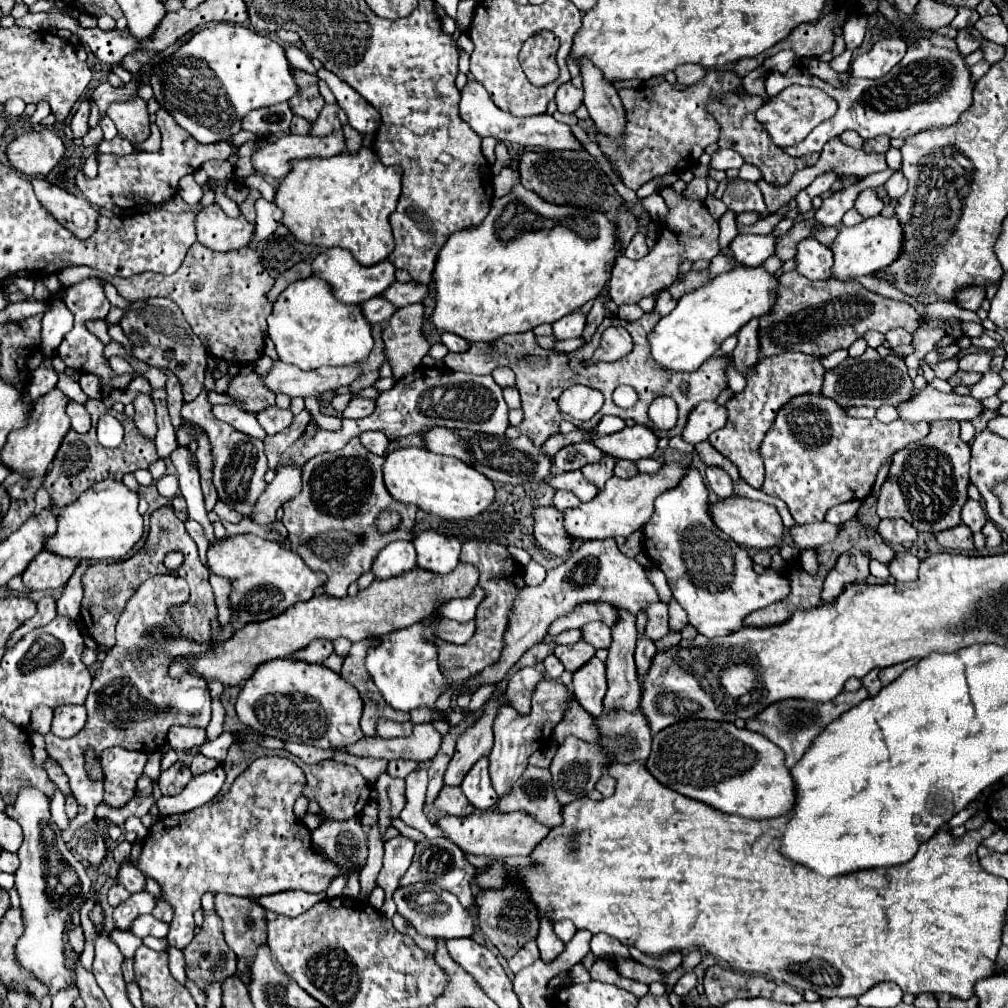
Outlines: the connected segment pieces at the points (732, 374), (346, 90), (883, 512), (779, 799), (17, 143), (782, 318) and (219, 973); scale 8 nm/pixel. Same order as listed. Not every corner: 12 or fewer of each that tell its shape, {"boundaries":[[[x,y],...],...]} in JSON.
{"boundaries":[[[735,363],[727,365],[727,383],[733,393],[745,389],[745,377]],[[325,67],[317,77],[327,81],[349,125],[375,133],[381,119],[351,85]],[[957,421],[891,459],[877,515],[961,523],[971,449]],[[681,721],[645,761],[665,787],[747,819],[795,801],[761,733]],[[49,129],[19,135],[7,147],[25,177],[47,175],[63,157]],[[779,277],[759,355],[825,357],[919,313],[857,281]],[[205,911],[183,953],[189,981],[203,991],[237,973],[221,917]]]}

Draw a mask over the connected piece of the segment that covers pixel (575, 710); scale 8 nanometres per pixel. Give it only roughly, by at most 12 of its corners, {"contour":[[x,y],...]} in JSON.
{"contour":[[573,695],[555,727],[557,743],[571,735],[601,741],[595,717]]}

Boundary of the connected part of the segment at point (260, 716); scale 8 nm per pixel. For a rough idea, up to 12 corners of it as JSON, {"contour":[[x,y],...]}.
{"contour":[[279,657],[237,697],[253,731],[323,749],[363,737],[335,671]]}

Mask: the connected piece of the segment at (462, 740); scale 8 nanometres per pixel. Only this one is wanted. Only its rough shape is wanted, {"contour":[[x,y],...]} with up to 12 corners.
{"contour":[[505,695],[491,697],[483,717],[457,741],[445,785],[461,785],[491,753],[493,719]]}

